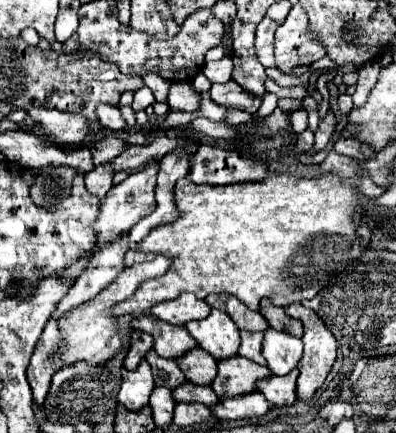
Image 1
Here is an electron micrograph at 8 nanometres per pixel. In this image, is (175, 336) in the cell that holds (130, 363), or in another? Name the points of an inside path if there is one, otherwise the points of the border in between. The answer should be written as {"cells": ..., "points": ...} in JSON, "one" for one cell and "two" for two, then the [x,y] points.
{"cells":"two","points":[[133,330],[144,331],[144,333],[149,333],[150,335],[152,335],[152,337],[154,338],[153,350]]}

